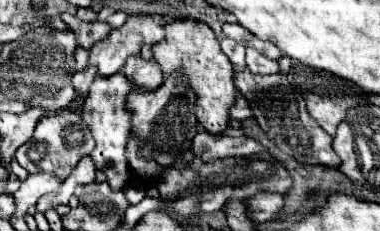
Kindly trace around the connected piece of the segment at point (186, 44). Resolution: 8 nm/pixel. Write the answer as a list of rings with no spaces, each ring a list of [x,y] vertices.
[[[175,19],[165,25],[165,39],[153,45],[153,57],[161,65],[163,73],[169,75],[177,67],[185,65],[185,75],[197,93],[197,119],[211,135],[221,135],[229,127],[229,107],[237,97],[237,87],[233,83],[235,69],[229,57],[221,51],[215,33],[201,23],[195,31],[195,19]]]

